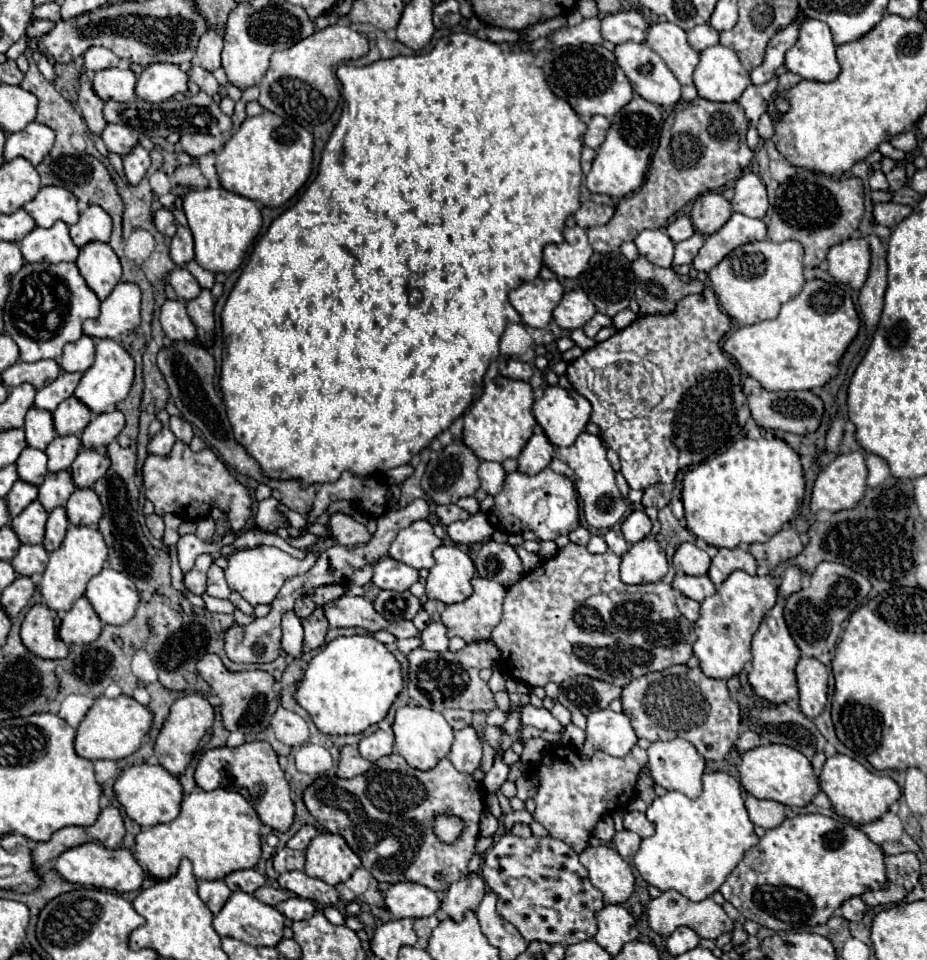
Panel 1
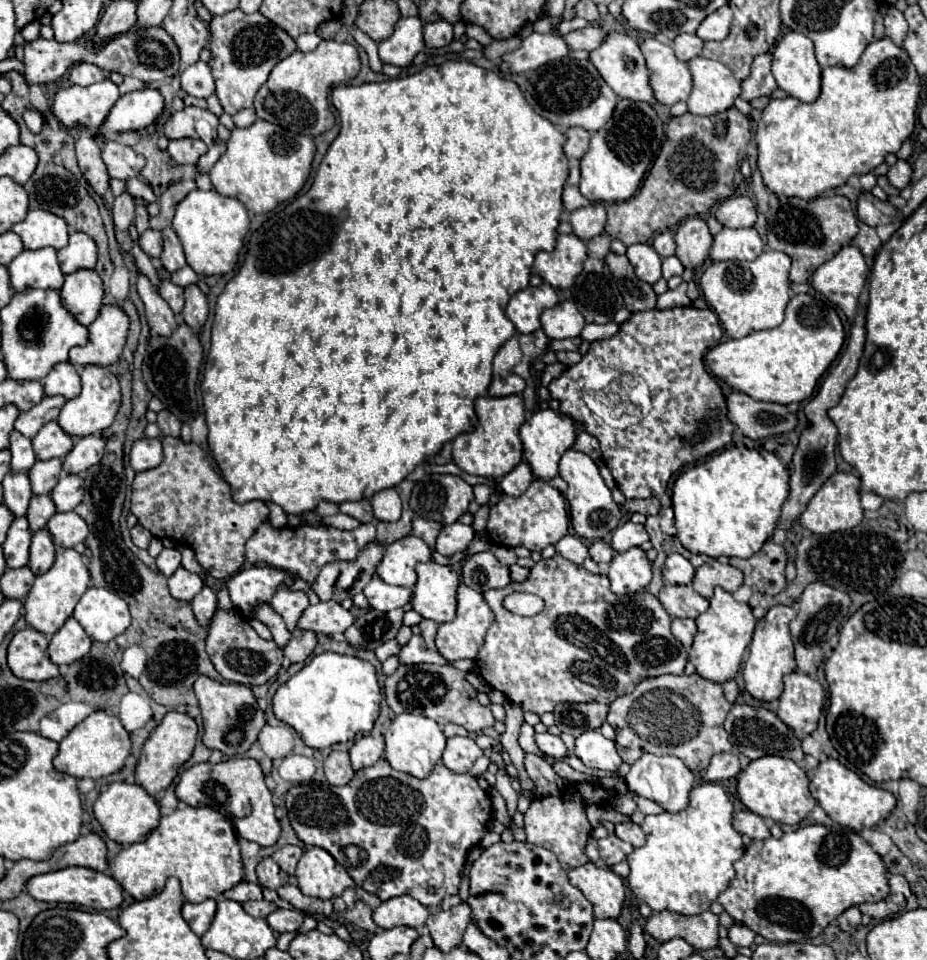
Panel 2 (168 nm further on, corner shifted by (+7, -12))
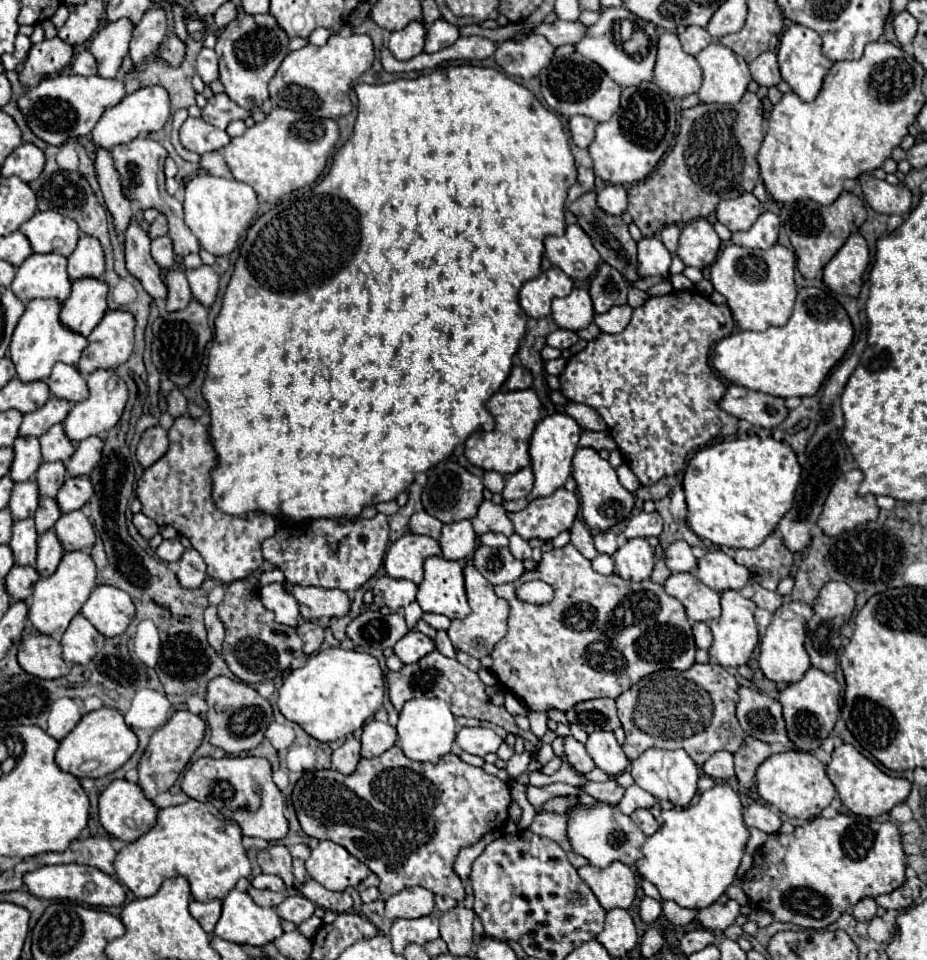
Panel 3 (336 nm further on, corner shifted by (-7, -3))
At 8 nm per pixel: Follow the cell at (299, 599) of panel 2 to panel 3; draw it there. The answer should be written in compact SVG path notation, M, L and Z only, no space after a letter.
M377 513L373 519L317 519L299 531L279 527L277 533L263 541L265 561L281 569L285 579L295 585L317 585L325 589L341 589L345 593L361 589L381 567L389 543L387 515Z

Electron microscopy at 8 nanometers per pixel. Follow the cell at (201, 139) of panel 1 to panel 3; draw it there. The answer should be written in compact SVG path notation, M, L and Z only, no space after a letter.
M189 117L181 125L179 139L185 149L195 151L199 155L209 153L209 151L217 151L229 143L229 137L225 131L219 131L217 127L211 127L203 119L193 119L193 117Z

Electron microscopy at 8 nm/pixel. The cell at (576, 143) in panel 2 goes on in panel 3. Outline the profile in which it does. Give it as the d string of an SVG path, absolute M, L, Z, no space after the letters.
M575 115L569 121L569 131L571 131L571 139L575 141L575 145L579 149L587 149L595 137L595 123L585 115Z

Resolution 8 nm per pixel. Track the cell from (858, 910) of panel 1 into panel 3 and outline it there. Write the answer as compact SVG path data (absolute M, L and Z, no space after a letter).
M865 897L857 905L853 905L851 913L857 921L871 921L877 915L877 903L875 903L875 899Z

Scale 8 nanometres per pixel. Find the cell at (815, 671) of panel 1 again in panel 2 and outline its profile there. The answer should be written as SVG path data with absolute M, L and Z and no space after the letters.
M801 670L787 674L783 680L785 690L779 698L777 716L797 738L805 738L817 728L825 704L825 690L817 678L811 678Z

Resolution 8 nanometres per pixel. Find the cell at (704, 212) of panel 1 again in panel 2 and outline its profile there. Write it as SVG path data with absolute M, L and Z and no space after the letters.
M691 216L681 222L675 232L677 258L685 268L697 268L707 260L707 252L713 244L713 236L707 228L707 222L699 216Z

